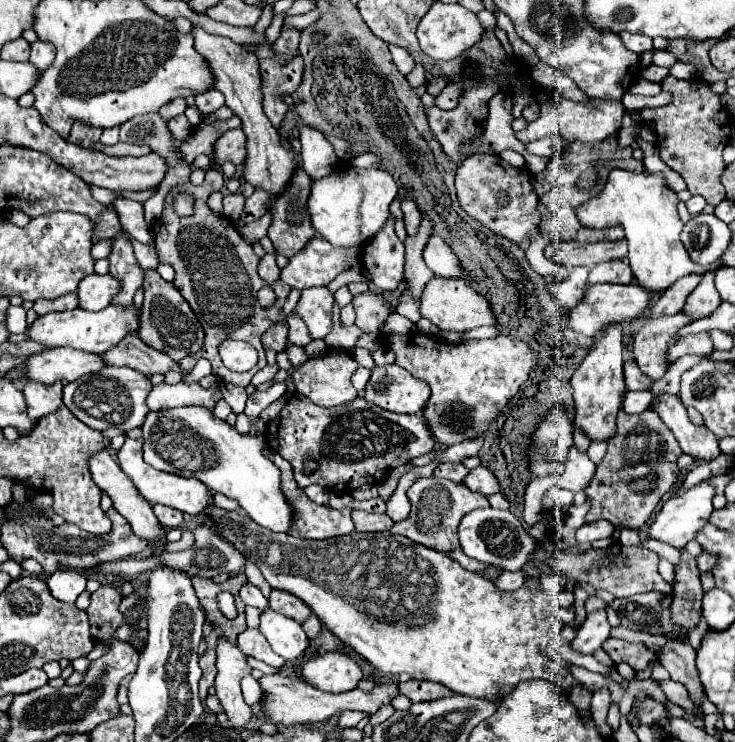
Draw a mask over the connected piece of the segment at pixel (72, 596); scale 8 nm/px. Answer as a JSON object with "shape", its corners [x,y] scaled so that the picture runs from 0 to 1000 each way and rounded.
{"shape":[[[98,767],[76,770],[65,780],[65,794],[76,807],[82,807],[87,813],[101,813],[106,807],[106,802],[117,794],[117,778]]]}

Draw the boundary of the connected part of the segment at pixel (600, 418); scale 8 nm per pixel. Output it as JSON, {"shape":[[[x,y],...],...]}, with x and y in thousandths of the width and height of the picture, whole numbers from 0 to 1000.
{"shape":[[[830,438],[778,508],[784,551],[781,575],[789,578],[803,594],[827,594],[838,586],[838,559],[846,549],[846,532],[852,530],[846,489],[846,441]]]}

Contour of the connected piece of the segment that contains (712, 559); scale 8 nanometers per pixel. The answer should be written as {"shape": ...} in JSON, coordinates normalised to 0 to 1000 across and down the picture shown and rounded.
{"shape":[[[955,743],[955,745],[947,751],[947,761],[950,761],[952,772],[966,772],[966,770],[977,761],[977,748],[969,745],[969,743]]]}

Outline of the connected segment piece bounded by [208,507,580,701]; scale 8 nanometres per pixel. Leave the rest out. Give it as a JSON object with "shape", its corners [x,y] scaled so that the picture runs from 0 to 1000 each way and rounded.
{"shape":[[[288,683],[283,686],[283,691],[288,694],[297,718],[313,729],[335,753],[340,753],[343,759],[348,759],[348,764],[356,770],[359,780],[373,791],[373,794],[389,794],[395,799],[400,799],[403,805],[408,805],[433,832],[435,837],[468,867],[473,867],[487,883],[493,883],[503,896],[509,896],[514,904],[520,907],[533,907],[533,910],[544,910],[544,907],[555,907],[563,915],[582,915],[582,918],[593,918],[607,923],[610,929],[615,929],[618,934],[626,937],[637,937],[637,939],[648,939],[648,942],[664,942],[664,945],[675,945],[678,939],[688,939],[707,918],[721,918],[721,915],[743,915],[748,920],[754,920],[756,926],[762,926],[767,934],[776,934],[776,929],[781,923],[789,923],[789,918],[784,918],[776,907],[773,912],[773,899],[767,891],[751,888],[743,883],[743,872],[751,861],[765,856],[765,837],[754,832],[754,818],[743,802],[743,796],[735,788],[732,778],[718,778],[713,783],[713,788],[702,796],[680,796],[675,794],[667,783],[659,783],[659,778],[634,770],[629,761],[623,761],[620,756],[615,756],[607,745],[599,745],[593,740],[577,737],[571,732],[558,729],[555,724],[547,721],[533,721],[531,716],[517,716],[517,718],[479,718],[479,721],[468,721],[468,724],[457,724],[457,726],[441,726],[441,729],[419,729],[419,726],[403,726],[392,718],[373,718],[365,716],[359,710],[354,710],[351,705],[346,705],[337,694],[321,691],[321,689],[307,689],[299,683]]]}

